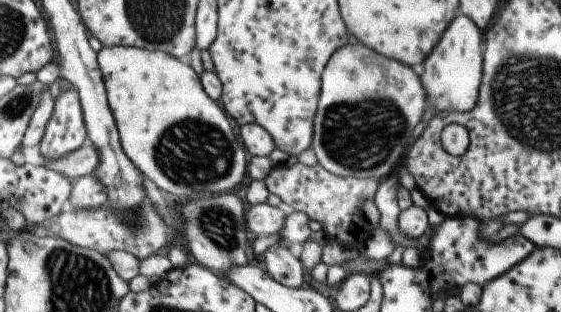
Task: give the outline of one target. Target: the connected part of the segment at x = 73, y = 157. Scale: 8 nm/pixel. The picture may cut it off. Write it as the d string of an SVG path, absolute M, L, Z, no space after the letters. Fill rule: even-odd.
M86 142L78 149L74 149L72 153L66 153L66 155L56 157L56 159L40 156L36 163L41 163L50 171L55 171L60 175L64 173L69 181L73 181L77 177L93 173L96 165L100 163L100 159L98 159L98 153L92 144Z

